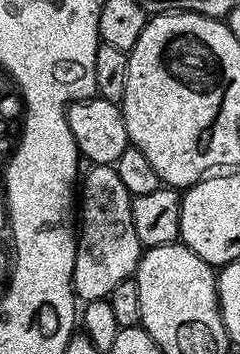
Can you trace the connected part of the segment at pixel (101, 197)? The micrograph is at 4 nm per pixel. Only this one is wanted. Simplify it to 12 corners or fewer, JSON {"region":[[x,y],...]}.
{"region":[[117,167],[80,180],[74,291],[109,297],[143,246]]}

